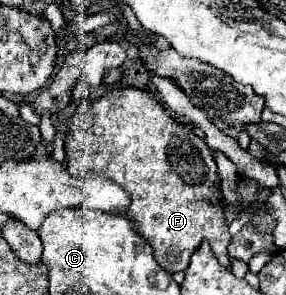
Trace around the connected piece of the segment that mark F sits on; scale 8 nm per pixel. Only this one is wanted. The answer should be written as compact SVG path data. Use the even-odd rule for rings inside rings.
M121 89L107 93L97 101L83 100L69 119L65 153L67 170L71 175L85 177L87 173L95 173L115 181L129 193L131 205L127 207L127 215L137 223L137 231L151 243L155 261L169 273L185 271L191 253L197 251L203 239L209 241L217 261L225 265L225 269L231 269L227 255L227 243L231 235L229 223L225 221L225 207L217 189L219 173L213 151L201 137L193 135L191 125L171 117L145 91Z

